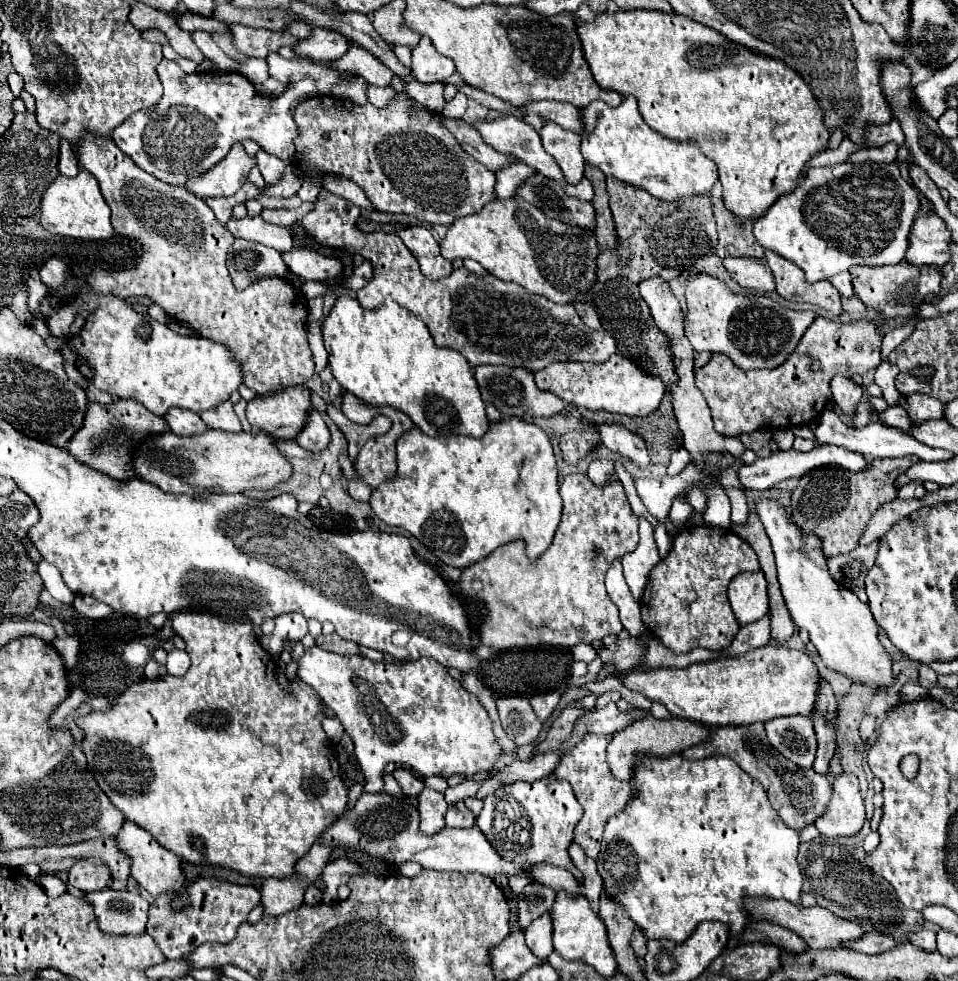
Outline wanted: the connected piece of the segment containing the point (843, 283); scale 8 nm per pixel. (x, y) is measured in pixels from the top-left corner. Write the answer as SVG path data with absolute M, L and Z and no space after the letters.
M842 272L842 274L836 274L834 278L830 278L830 282L834 284L834 288L842 294L842 296L846 296L846 298L850 298L850 296L854 296L854 286L852 286L852 278L850 278L850 274L848 272Z

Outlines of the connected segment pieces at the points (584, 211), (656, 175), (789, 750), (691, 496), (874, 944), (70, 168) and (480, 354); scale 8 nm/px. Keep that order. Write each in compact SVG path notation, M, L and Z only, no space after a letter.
M542 174L528 178L516 192L518 198L538 206L546 216L558 218L570 226L594 232L596 228L596 210L590 202L582 202L564 194L562 184L550 180Z
M626 96L616 108L596 100L590 106L578 108L578 112L582 114L582 122L586 122L586 130L580 134L582 156L586 162L598 166L604 176L614 176L668 202L712 190L718 178L716 164L706 158L696 144L674 142L648 128L632 96Z
M786 716L764 724L770 744L788 760L802 768L812 768L816 758L816 734L812 718Z
M698 488L690 490L688 496L686 496L686 500L688 500L688 504L690 504L696 512L704 512L704 510L706 510L706 496L704 496Z
M864 934L856 940L850 940L850 942L842 942L840 948L848 948L848 950L854 950L854 952L862 952L862 954L880 954L880 952L886 952L886 950L892 950L894 948L894 940L890 936L884 936L884 934Z
M66 140L62 142L62 152L60 152L58 170L60 170L60 174L64 174L64 176L74 176L74 174L78 174L76 154L74 154L74 150L72 150L72 144L66 142Z
M320 190L318 206L304 216L302 226L318 244L346 248L372 262L374 278L356 296L364 308L378 308L386 300L398 302L428 326L438 346L458 350L472 368L496 364L538 372L550 362L606 362L616 354L614 338L604 330L590 330L574 306L554 304L546 296L530 294L514 282L498 280L492 274L476 276L466 268L458 268L438 282L426 280L398 234L364 234L356 230L358 216L360 210L354 204Z

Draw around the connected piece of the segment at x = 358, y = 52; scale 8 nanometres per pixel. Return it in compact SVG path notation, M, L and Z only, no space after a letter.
M354 42L350 44L348 54L342 60L332 62L330 68L364 76L374 86L390 86L392 76L394 76L394 72L388 66L384 66L376 56L372 56L370 52L366 52Z

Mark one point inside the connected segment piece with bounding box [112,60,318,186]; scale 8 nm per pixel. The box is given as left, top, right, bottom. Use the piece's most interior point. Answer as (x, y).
(201, 115)

